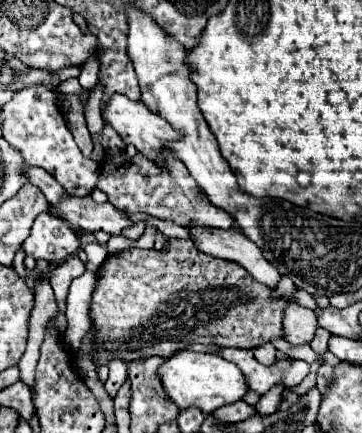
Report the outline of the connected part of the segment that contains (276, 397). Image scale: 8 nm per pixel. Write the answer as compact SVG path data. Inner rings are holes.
M281 385L273 387L271 391L267 391L267 393L259 399L259 403L255 405L255 407L257 407L257 413L261 413L261 415L271 415L271 413L275 413L275 411L277 411L277 405L281 403L281 393L283 393L283 387L281 387Z

